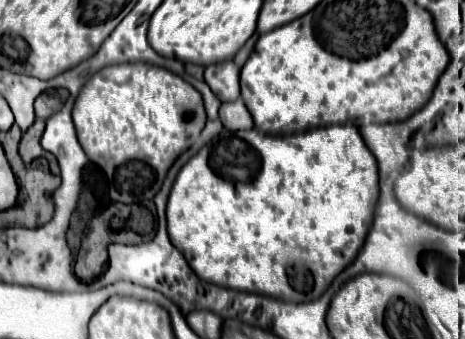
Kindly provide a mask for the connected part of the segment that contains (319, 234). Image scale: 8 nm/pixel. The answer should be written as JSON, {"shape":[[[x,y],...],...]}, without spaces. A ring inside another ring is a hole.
{"shape":[[[328,125],[328,127],[302,131],[296,135],[264,135],[256,129],[250,129],[250,131],[226,131],[224,129],[218,137],[214,137],[214,141],[204,145],[180,169],[180,173],[172,185],[168,209],[166,209],[168,237],[170,237],[172,245],[178,251],[182,251],[182,255],[186,257],[192,271],[208,283],[236,289],[236,291],[246,291],[246,293],[280,297],[290,303],[306,303],[306,301],[318,299],[328,289],[332,279],[354,261],[354,257],[358,255],[358,251],[366,239],[366,233],[372,225],[376,201],[378,201],[378,167],[376,167],[374,155],[366,149],[366,143],[362,141],[362,137],[354,125]],[[232,241],[238,241],[238,245],[242,247],[238,257],[234,253],[234,259],[232,259],[232,249],[230,249]]]}

